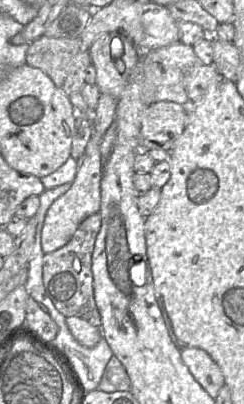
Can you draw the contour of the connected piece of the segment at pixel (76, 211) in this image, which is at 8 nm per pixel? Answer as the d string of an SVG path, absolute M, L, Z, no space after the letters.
M95 133L92 134L83 155L83 164L77 171L71 188L49 207L41 234L41 245L44 254L52 253L65 246L86 218L99 213L101 206L101 179L103 175L100 151L102 139L102 136L96 136Z

